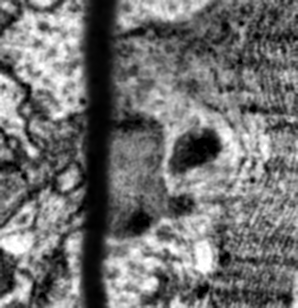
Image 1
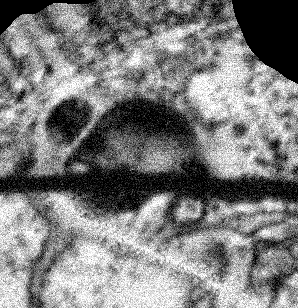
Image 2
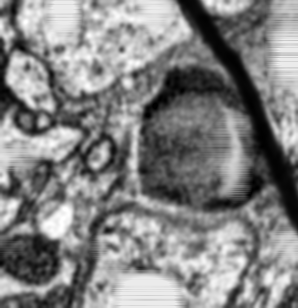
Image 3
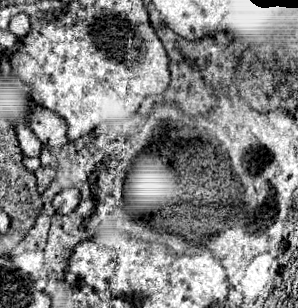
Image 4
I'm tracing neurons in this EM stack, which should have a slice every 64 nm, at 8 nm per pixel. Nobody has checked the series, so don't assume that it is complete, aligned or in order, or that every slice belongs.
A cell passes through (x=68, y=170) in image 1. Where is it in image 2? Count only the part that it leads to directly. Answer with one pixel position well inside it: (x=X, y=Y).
(x=184, y=210)

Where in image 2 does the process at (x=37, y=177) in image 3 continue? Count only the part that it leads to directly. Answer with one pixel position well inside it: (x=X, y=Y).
(x=271, y=264)

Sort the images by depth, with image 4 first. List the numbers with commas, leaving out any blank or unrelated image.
4, 1, 3, 2

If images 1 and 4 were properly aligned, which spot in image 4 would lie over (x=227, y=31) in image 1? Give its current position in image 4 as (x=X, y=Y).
(x=293, y=46)

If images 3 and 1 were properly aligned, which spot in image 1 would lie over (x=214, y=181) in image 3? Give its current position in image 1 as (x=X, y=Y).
(x=116, y=214)

